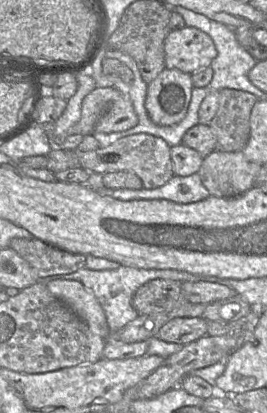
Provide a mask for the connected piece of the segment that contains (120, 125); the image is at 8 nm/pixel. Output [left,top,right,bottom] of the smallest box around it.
[55,87,138,145]

